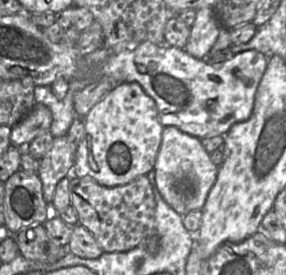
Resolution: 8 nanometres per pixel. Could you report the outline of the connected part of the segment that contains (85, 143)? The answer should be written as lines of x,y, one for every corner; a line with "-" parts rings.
121,82
84,117
84,134
75,151
72,177
92,177
104,186
127,184
154,168
163,125
155,101
137,82

